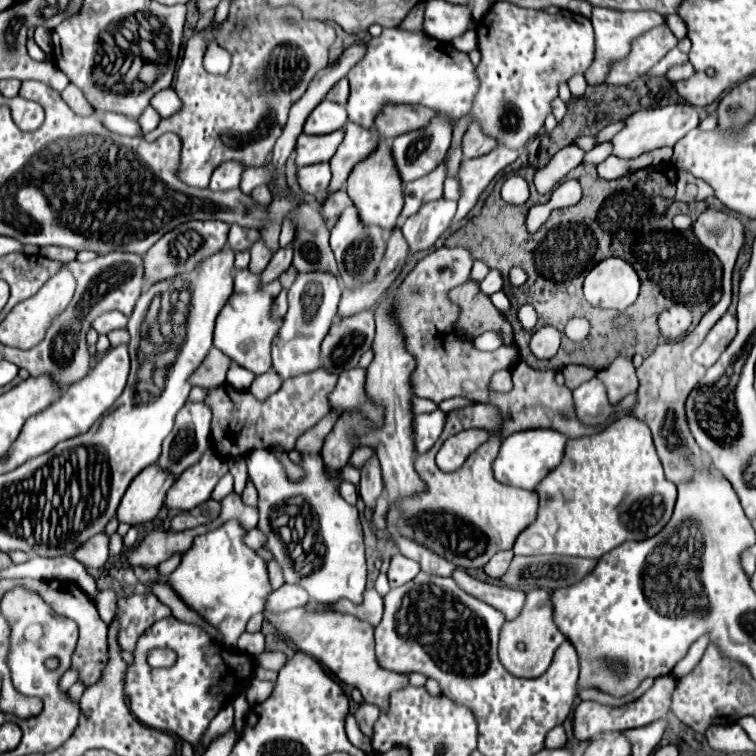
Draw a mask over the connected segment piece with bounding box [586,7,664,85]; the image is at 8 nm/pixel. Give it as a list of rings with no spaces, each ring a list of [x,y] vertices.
[[[594,7],[592,17],[590,17],[592,25],[594,25],[594,33],[596,33],[596,57],[594,63],[590,65],[588,73],[586,73],[586,81],[590,85],[600,85],[602,79],[606,77],[606,71],[610,69],[608,65],[614,59],[622,59],[628,55],[630,51],[630,41],[642,33],[646,33],[648,29],[664,23],[664,17],[660,17],[658,13],[652,11],[610,11],[610,9],[602,9],[602,7]]]

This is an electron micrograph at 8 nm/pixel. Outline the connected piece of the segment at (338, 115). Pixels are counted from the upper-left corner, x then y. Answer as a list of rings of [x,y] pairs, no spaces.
[[[324,99],[310,115],[304,125],[304,133],[308,135],[326,135],[336,129],[342,129],[348,121],[348,113],[344,105],[332,103],[330,99]]]

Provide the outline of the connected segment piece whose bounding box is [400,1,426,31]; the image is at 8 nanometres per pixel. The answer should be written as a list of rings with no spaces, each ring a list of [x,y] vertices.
[[[420,1],[410,13],[408,17],[402,21],[402,29],[408,29],[408,31],[422,31],[422,19],[424,19],[424,7],[426,7],[426,1]]]

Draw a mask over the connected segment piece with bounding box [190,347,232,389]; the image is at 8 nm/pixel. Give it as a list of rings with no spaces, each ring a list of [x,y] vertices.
[[[212,347],[206,359],[202,361],[202,365],[192,373],[190,383],[198,387],[208,387],[208,389],[220,387],[226,383],[226,373],[228,373],[230,363],[232,361],[222,351]]]

